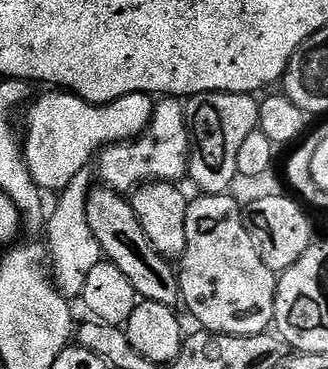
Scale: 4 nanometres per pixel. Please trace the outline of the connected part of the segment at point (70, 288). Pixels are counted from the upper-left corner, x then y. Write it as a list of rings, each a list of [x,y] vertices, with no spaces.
[[[92,166],[85,167],[78,171],[67,183],[67,187],[58,192],[55,207],[45,221],[45,232],[51,261],[55,269],[51,271],[54,285],[65,297],[70,299],[80,298],[86,287],[87,277],[92,268],[99,265],[103,259],[99,241],[95,238],[95,233],[87,222],[86,201],[89,192],[93,188],[95,181],[95,171]]]

